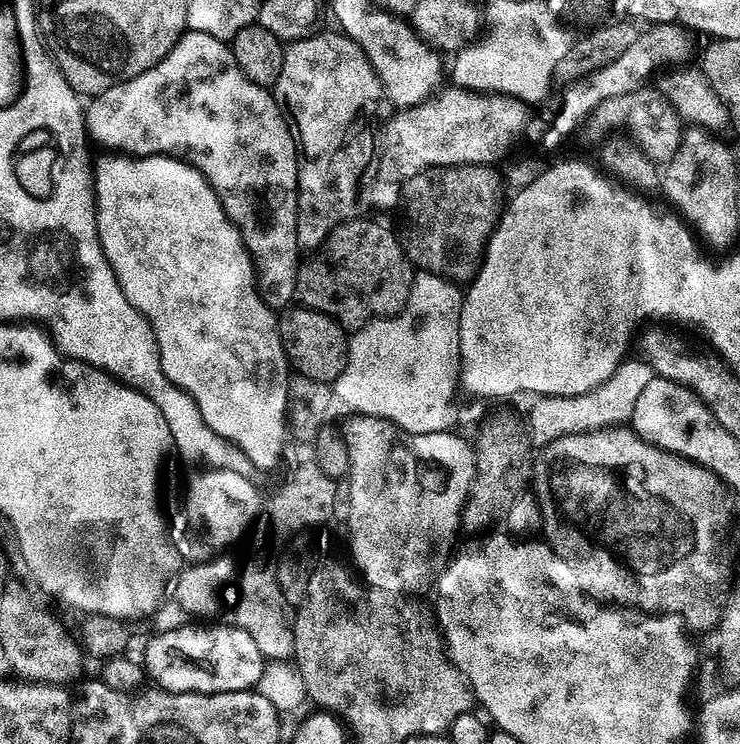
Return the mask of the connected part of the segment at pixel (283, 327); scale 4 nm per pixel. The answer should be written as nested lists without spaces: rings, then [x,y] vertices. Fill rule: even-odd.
[[[296,306],[279,317],[278,327],[284,353],[288,356],[289,365],[297,373],[329,385],[339,376],[345,375],[349,337],[345,328],[334,318],[316,312],[313,308]]]

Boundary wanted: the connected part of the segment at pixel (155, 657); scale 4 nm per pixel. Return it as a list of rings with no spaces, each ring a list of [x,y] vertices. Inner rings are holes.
[[[229,626],[225,632],[215,632],[212,628],[182,627],[159,632],[148,637],[144,667],[153,685],[159,686],[165,692],[246,692],[255,689],[262,676],[266,663],[265,657],[260,655],[254,638],[246,634],[246,630]]]

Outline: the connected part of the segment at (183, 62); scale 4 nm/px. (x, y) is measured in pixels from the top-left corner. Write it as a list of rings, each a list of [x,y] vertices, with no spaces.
[[[185,31],[174,50],[170,50],[158,66],[150,66],[146,74],[118,82],[101,96],[91,97],[86,104],[84,128],[92,135],[93,142],[101,144],[109,153],[175,156],[196,168],[239,230],[254,265],[256,287],[265,304],[273,310],[284,310],[293,303],[296,273],[302,260],[302,249],[296,241],[296,139],[271,91],[250,82],[250,78],[242,74],[225,41],[210,34]]]

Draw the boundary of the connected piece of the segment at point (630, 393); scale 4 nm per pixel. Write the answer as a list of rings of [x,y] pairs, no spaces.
[[[625,359],[617,365],[607,381],[596,388],[577,396],[541,396],[533,399],[532,409],[526,416],[526,431],[533,445],[543,446],[562,436],[574,432],[591,432],[598,428],[620,426],[631,421],[634,414],[634,402],[638,402],[638,394],[646,387],[646,382],[653,378],[653,370],[643,359]]]

